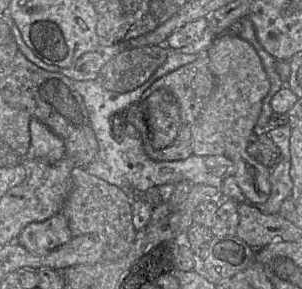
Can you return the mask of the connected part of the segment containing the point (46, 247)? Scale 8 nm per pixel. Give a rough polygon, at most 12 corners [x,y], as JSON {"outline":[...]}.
{"outline":[[63,212],[28,224],[16,243],[45,254],[73,238]]}

